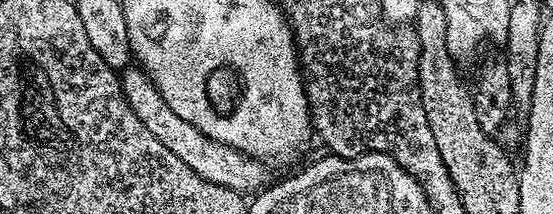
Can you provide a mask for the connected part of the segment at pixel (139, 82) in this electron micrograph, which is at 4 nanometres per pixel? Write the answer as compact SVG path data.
M131 65L125 68L121 72L120 78L124 97L136 113L136 117L140 117L144 129L148 129L148 133L152 133L152 137L156 137L156 141L160 141L160 145L164 145L171 153L176 153L176 157L180 157L180 161L184 161L184 165L188 165L188 169L200 173L200 177L204 177L216 185L224 185L233 191L257 193L267 186L267 164L263 160L251 159L243 151L232 149L220 141L212 141L210 137L200 133L200 129L196 129L196 125L188 125L188 121L179 117L173 111L172 105L168 105L168 101L164 101L164 97L160 97L153 81L141 66Z

